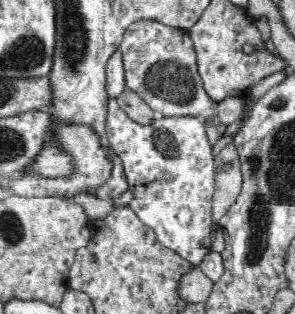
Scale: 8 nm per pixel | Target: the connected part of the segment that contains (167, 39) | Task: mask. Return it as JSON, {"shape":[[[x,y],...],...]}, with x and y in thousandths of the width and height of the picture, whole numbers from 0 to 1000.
{"shape":[[[471,64],[444,76],[437,92],[424,99],[407,159],[420,204],[420,261],[431,283],[464,293],[478,318],[488,318],[492,331],[508,338],[519,354],[559,360],[661,357],[668,369],[681,373],[681,382],[695,385],[695,395],[708,382],[722,382],[722,395],[753,411],[736,338],[702,303],[688,255],[671,229],[668,172],[637,99],[573,86],[519,64]]]}

